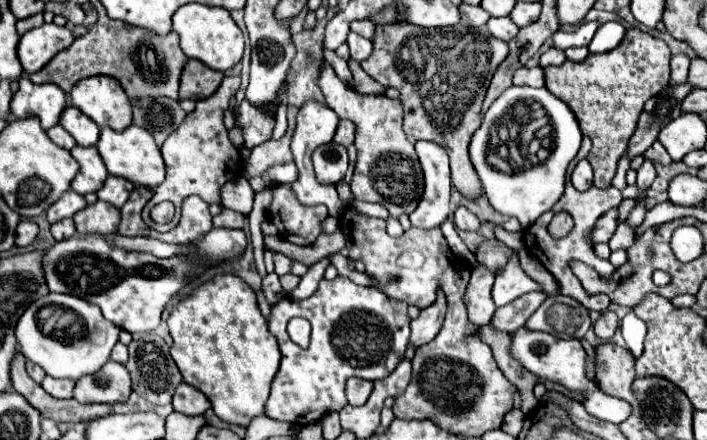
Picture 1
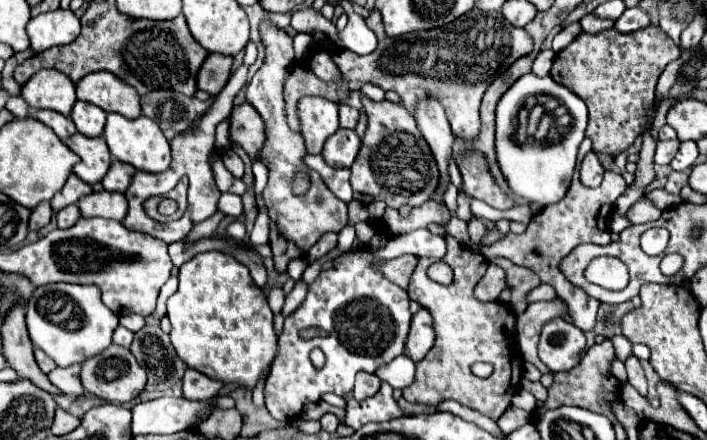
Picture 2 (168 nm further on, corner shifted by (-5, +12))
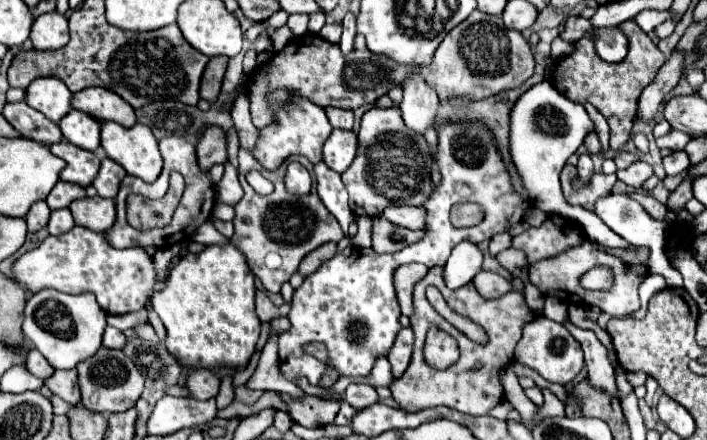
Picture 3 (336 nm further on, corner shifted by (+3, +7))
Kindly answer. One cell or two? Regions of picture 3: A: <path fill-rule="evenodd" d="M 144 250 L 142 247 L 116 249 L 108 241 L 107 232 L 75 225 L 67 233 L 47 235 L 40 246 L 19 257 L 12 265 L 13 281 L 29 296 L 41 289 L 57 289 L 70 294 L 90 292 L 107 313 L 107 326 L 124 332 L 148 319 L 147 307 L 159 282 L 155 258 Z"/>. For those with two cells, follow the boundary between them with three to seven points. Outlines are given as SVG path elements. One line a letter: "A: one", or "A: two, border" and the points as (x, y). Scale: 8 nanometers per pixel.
A: two, border (146, 308), (122, 314), (107, 314)

